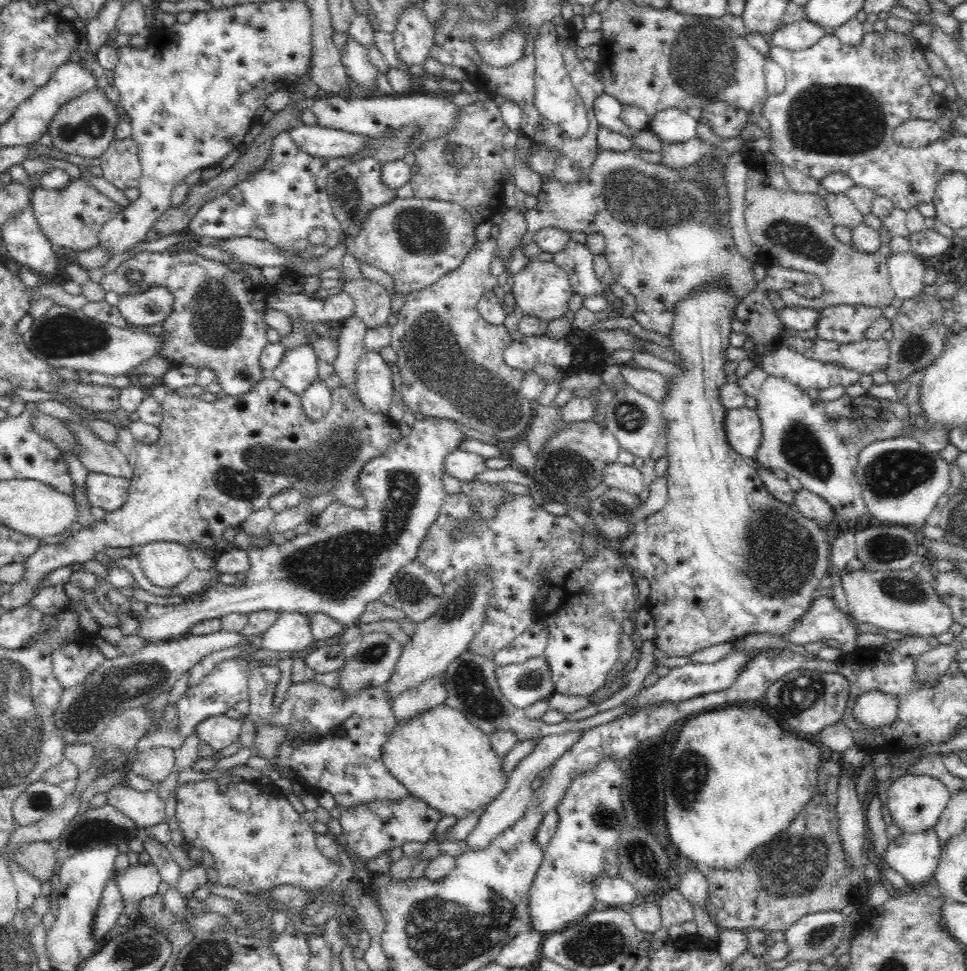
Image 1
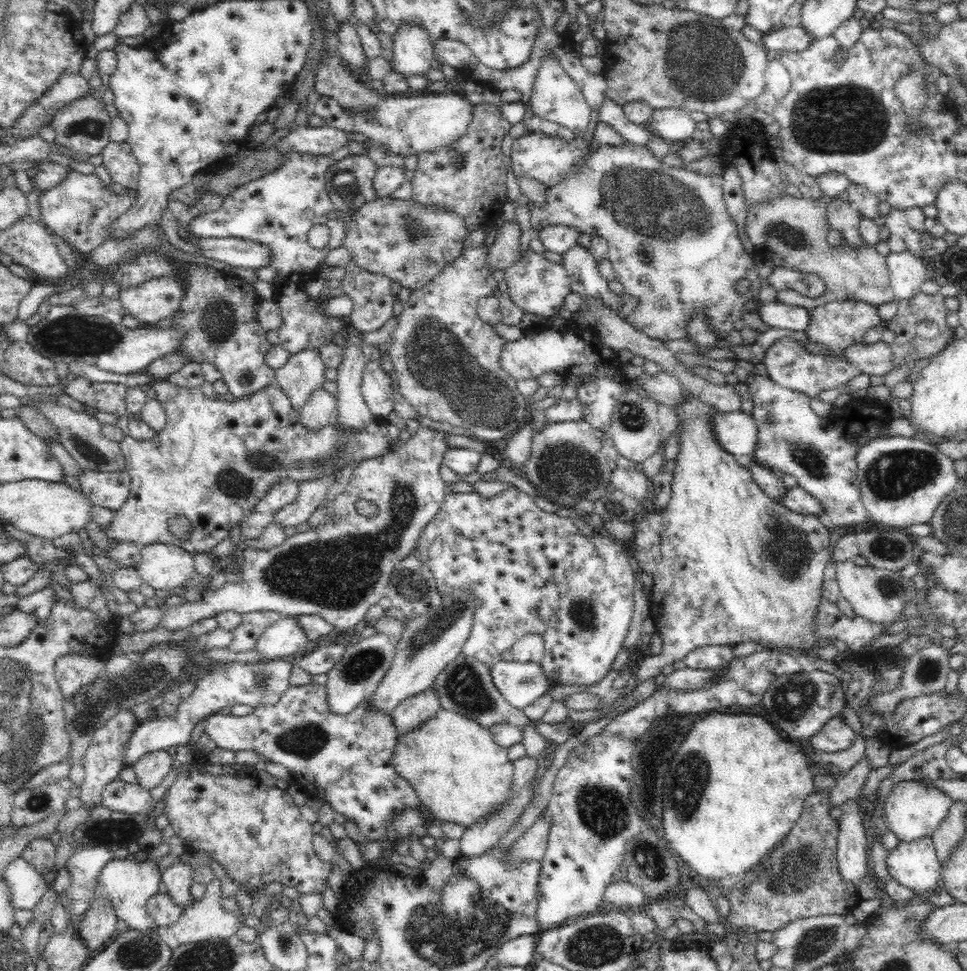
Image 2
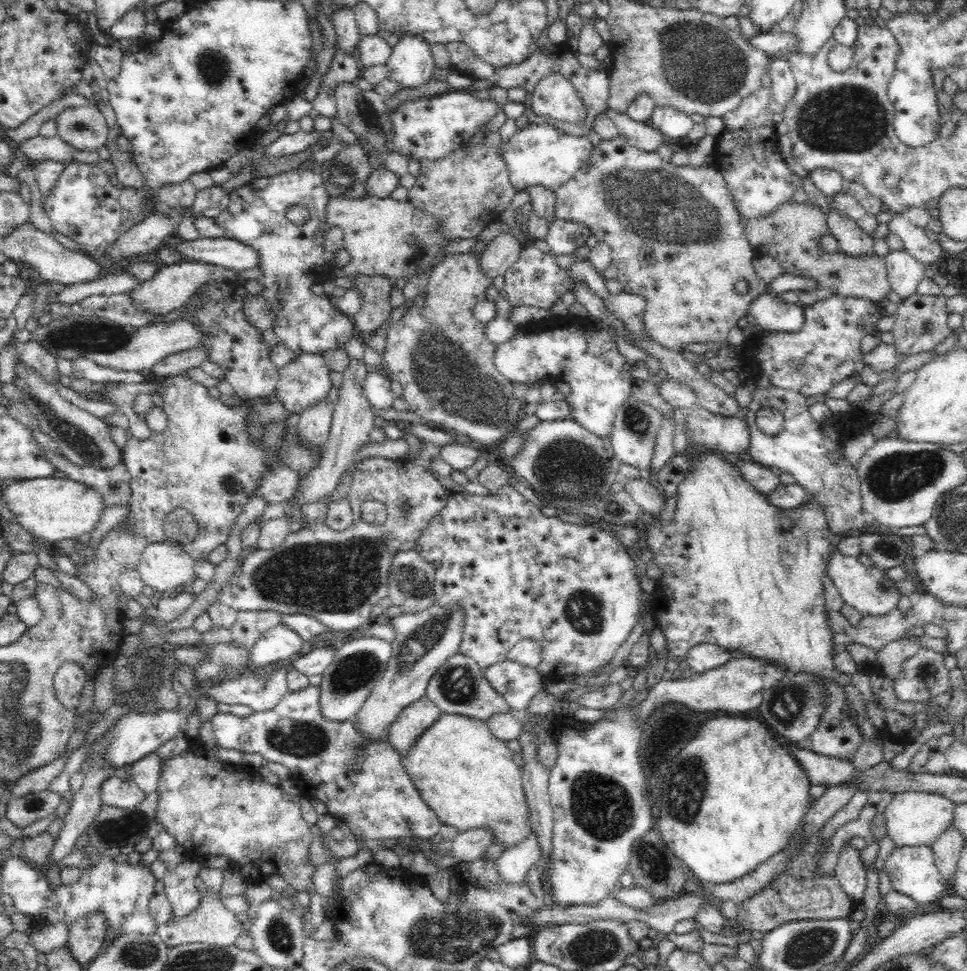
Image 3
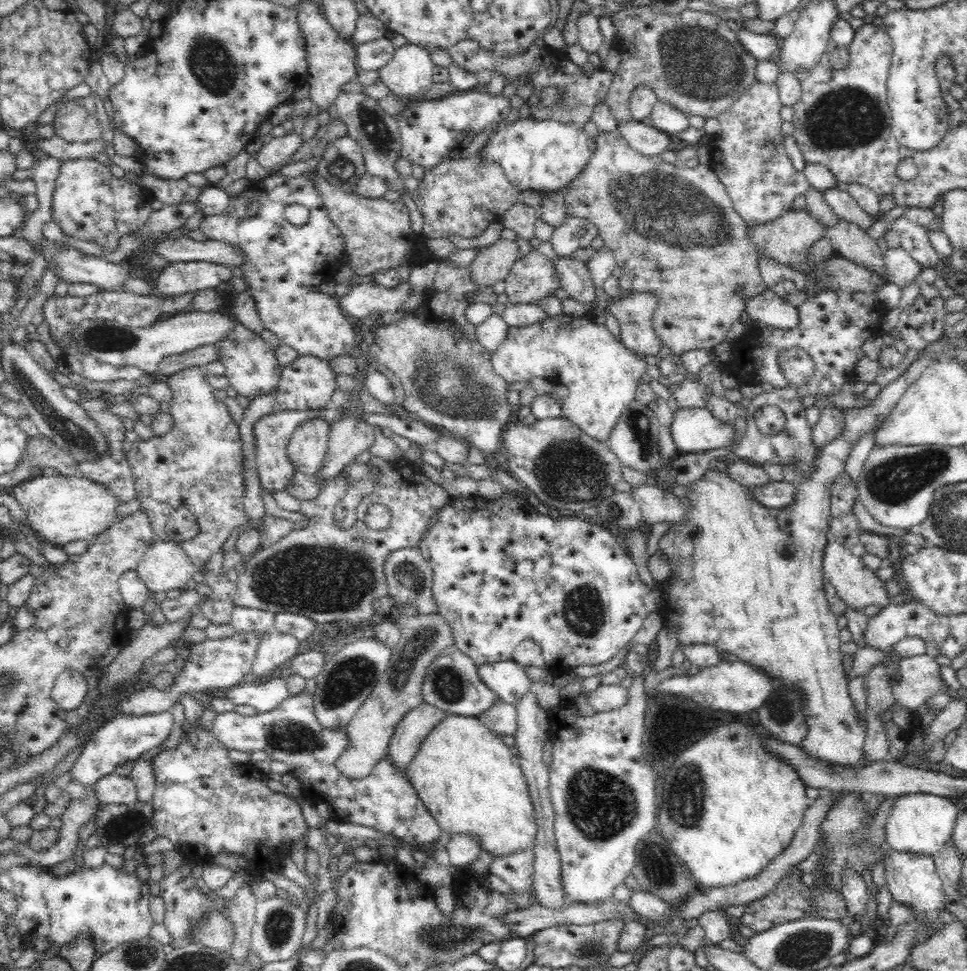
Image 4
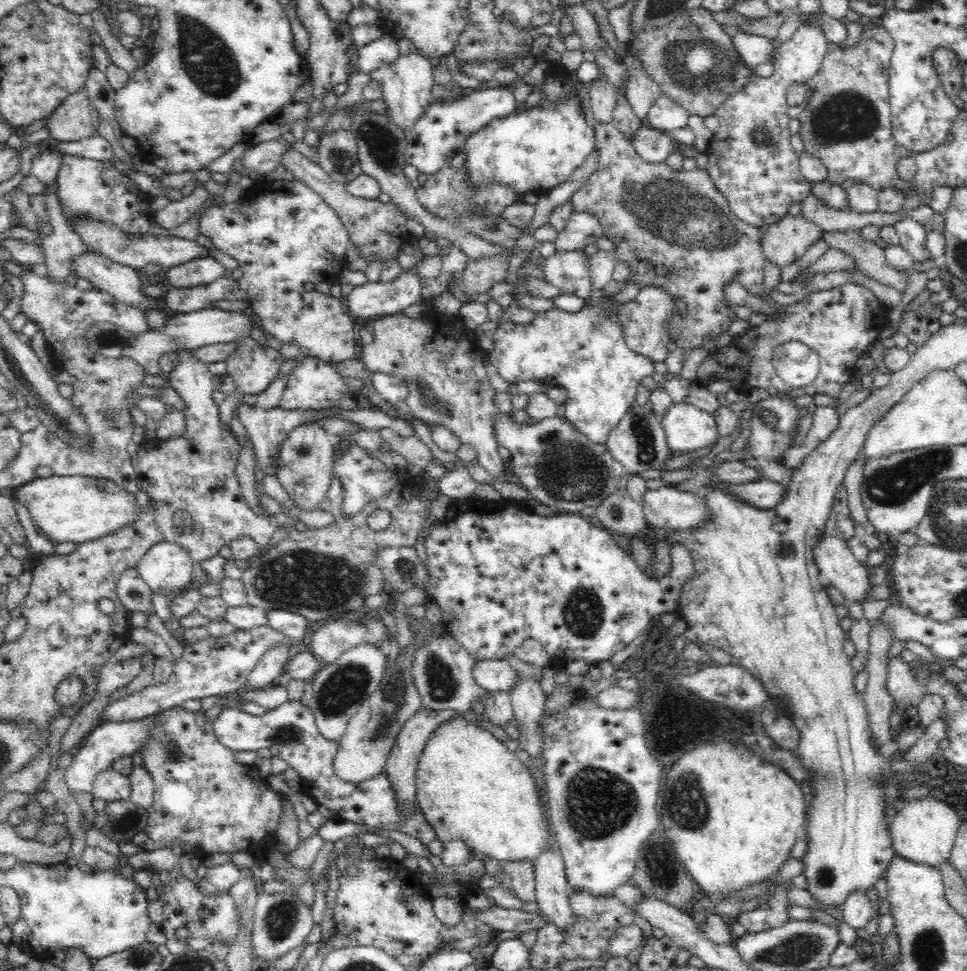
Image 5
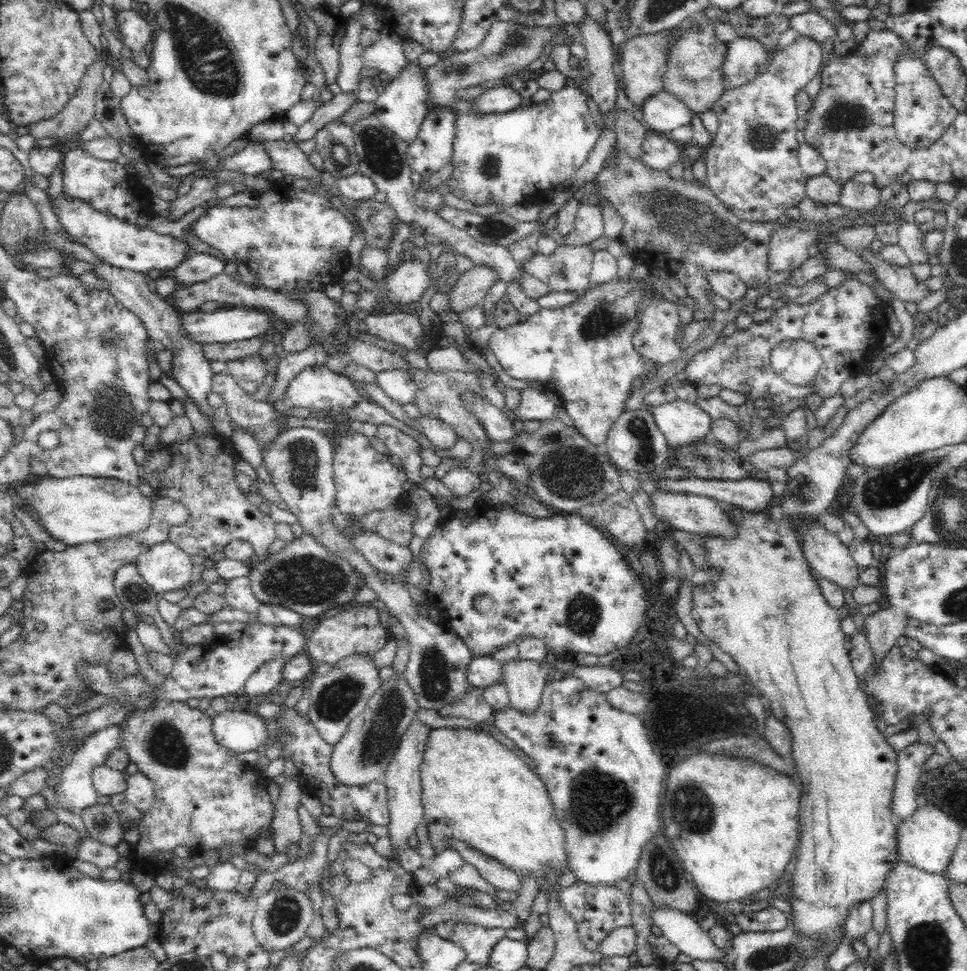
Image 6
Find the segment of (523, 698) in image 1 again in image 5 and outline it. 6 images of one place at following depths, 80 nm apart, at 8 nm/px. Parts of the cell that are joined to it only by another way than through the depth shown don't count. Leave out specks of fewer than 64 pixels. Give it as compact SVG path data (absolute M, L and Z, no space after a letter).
M501 659L475 661L471 673L478 688L490 692L498 692L498 690L509 692L518 680L518 675L512 666Z

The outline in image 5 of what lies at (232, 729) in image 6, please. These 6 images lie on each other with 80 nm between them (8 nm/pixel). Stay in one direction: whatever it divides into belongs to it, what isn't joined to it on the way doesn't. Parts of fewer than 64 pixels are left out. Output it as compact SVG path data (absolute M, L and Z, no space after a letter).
M286 701L264 716L253 716L236 708L227 708L213 720L216 738L226 748L240 752L269 748L273 756L286 760L301 778L301 789L313 797L316 802L326 806L332 812L334 821L348 821L382 830L399 830L404 834L416 836L423 844L436 839L432 825L424 819L419 805L411 815L402 815L396 805L396 795L390 785L390 779L382 771L371 779L352 783L336 776L333 760L338 750L338 741L324 738L316 727L314 716L308 707L300 701Z

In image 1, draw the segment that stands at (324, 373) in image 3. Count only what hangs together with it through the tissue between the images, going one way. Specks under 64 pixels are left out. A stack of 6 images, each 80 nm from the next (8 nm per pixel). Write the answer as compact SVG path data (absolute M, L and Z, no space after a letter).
M300 345L295 349L285 350L284 358L271 375L301 398L308 385L318 379L318 355L314 347Z

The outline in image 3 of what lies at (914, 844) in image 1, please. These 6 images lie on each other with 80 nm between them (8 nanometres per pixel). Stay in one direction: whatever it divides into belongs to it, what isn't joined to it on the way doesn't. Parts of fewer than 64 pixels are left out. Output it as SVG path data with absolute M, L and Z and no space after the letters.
M922 846L896 847L886 859L884 872L887 874L894 891L910 896L921 909L934 909L947 888L938 872L933 849Z

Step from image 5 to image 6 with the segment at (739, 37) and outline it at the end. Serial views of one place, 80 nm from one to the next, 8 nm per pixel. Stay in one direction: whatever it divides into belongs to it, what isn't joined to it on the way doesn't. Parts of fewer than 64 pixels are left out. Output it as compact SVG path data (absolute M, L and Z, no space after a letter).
M736 38L734 42L727 44L726 56L722 60L722 77L725 79L723 88L725 88L725 92L740 88L740 86L744 86L744 84L748 84L750 80L753 80L760 72L760 68L763 68L766 58L768 58L766 47L754 38Z

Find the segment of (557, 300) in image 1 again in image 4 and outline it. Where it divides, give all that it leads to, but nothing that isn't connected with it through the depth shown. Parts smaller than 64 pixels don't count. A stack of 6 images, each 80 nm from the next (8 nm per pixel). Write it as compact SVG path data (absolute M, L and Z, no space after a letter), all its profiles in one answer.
M538 249L518 259L505 278L505 294L512 304L535 303L552 295L556 288L560 288L560 283L552 260L542 256Z

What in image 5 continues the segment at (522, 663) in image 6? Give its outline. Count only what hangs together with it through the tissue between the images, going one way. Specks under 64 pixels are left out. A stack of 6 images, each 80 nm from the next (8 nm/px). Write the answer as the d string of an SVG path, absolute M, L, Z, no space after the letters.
M518 672L516 675L518 675L518 680L510 688L509 695L514 718L520 727L518 748L525 750L534 758L540 758L544 741L542 741L542 733L540 733L538 724L544 716L545 692L542 690L539 680L522 676Z

